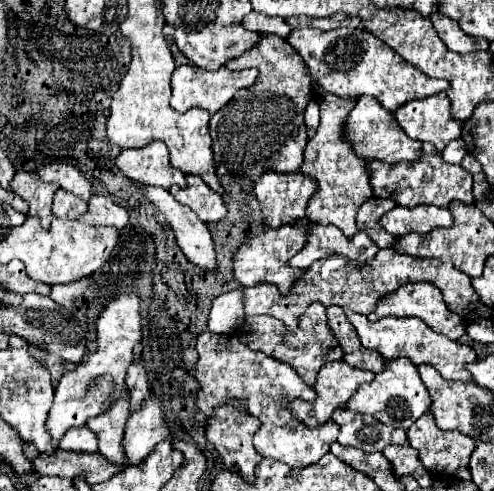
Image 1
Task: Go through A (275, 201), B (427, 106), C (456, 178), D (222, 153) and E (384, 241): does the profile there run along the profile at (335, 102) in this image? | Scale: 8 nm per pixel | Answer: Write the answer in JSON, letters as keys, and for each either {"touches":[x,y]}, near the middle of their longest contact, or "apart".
{"A":{"touches":[315,190]},"B":"apart","C":{"touches":[369,177]},"D":{"touches":[303,154]},"E":{"touches":[357,212]}}

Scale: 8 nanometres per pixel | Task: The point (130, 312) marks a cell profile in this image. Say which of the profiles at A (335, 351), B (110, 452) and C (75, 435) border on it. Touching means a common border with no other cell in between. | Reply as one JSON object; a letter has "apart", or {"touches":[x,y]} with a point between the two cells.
{"A":"apart","B":{"touches":[98,413]},"C":{"touches":[68,430]}}

